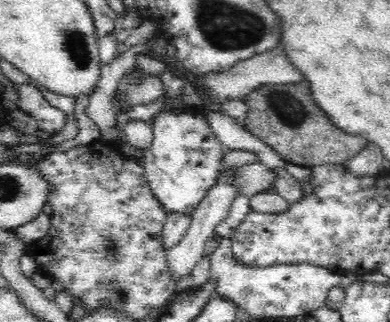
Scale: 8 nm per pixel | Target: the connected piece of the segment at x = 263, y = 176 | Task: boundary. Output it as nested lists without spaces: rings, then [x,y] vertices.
[[[257,161],[238,167],[237,171],[233,173],[231,182],[235,184],[235,188],[239,188],[241,195],[249,197],[273,187],[275,181],[277,181],[275,170],[261,161]]]

